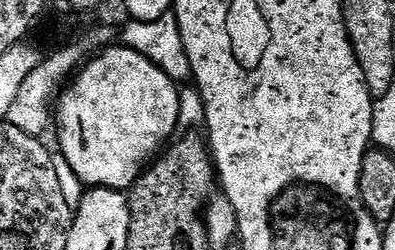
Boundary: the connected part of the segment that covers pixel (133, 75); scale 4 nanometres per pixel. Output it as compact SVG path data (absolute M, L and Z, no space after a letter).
M115 44L108 49L103 49L95 56L88 58L79 67L78 73L63 87L58 101L54 107L54 133L60 141L59 157L66 160L66 164L71 168L81 183L88 188L103 188L105 190L118 190L127 192L131 190L133 184L137 182L140 175L148 169L150 163L165 149L166 143L180 126L180 92L181 87L162 68L155 66L146 56L140 55L138 51L132 50L123 44Z

